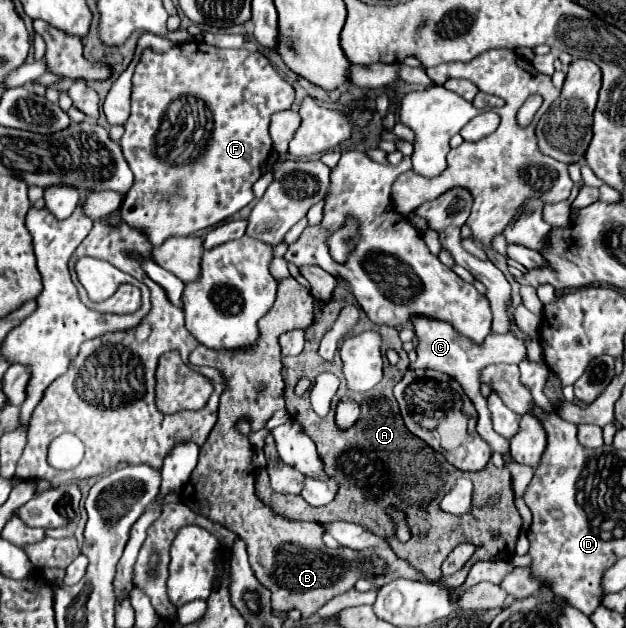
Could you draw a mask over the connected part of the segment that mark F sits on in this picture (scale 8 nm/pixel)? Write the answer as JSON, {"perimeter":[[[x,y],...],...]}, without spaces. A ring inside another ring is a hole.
{"perimeter":[[[190,41],[190,43],[184,43],[182,47],[172,47],[166,53],[154,53],[154,51],[148,53],[146,51],[142,55],[136,71],[134,71],[134,77],[132,77],[132,113],[130,113],[128,121],[124,123],[126,131],[124,131],[122,141],[120,141],[124,157],[134,173],[134,185],[122,201],[122,219],[128,225],[132,225],[134,229],[144,231],[152,245],[162,245],[172,235],[194,235],[196,231],[212,227],[212,225],[228,219],[230,215],[234,215],[242,207],[246,207],[254,199],[252,185],[260,177],[260,163],[272,153],[272,139],[268,133],[270,117],[276,111],[288,109],[292,105],[292,101],[294,101],[292,85],[288,81],[284,81],[278,75],[278,71],[270,65],[270,61],[256,49],[248,49],[248,47],[244,47],[244,49],[216,49],[212,45]]]}

